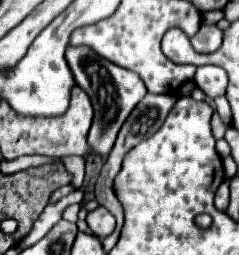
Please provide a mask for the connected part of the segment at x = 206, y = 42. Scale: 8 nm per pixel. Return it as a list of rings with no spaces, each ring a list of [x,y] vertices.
[[[201,24],[199,32],[191,38],[191,44],[197,52],[209,54],[209,52],[215,52],[221,46],[221,36],[223,36],[223,32],[217,26]]]

